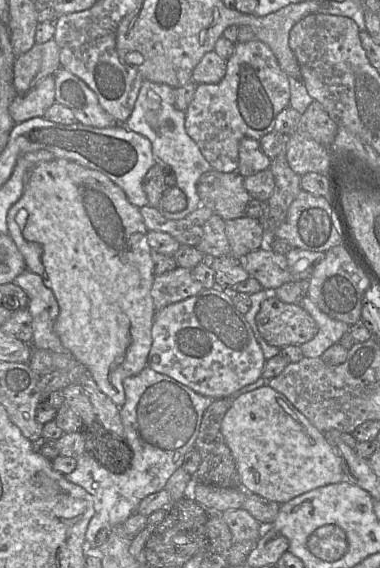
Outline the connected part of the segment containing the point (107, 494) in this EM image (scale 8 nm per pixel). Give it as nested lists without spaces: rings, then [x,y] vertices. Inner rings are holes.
[[[148,366],[137,375],[125,378],[123,388],[125,403],[120,408],[120,416],[124,439],[132,452],[130,466],[121,473],[113,473],[84,452],[76,459],[75,469],[64,475],[94,499],[95,512],[85,533],[88,551],[92,551],[91,543],[101,529],[110,530],[123,524],[137,512],[142,499],[164,489],[170,476],[182,466],[185,455],[195,447],[204,411],[216,400]]]

